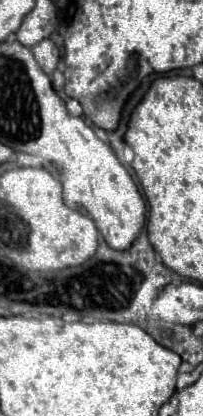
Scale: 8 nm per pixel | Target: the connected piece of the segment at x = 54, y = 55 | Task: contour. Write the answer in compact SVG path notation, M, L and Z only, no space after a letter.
M43 39L31 51L33 51L37 63L41 65L41 69L47 75L51 75L55 71L55 67L57 67L57 61L59 61L59 49L57 49L57 45L51 39Z

